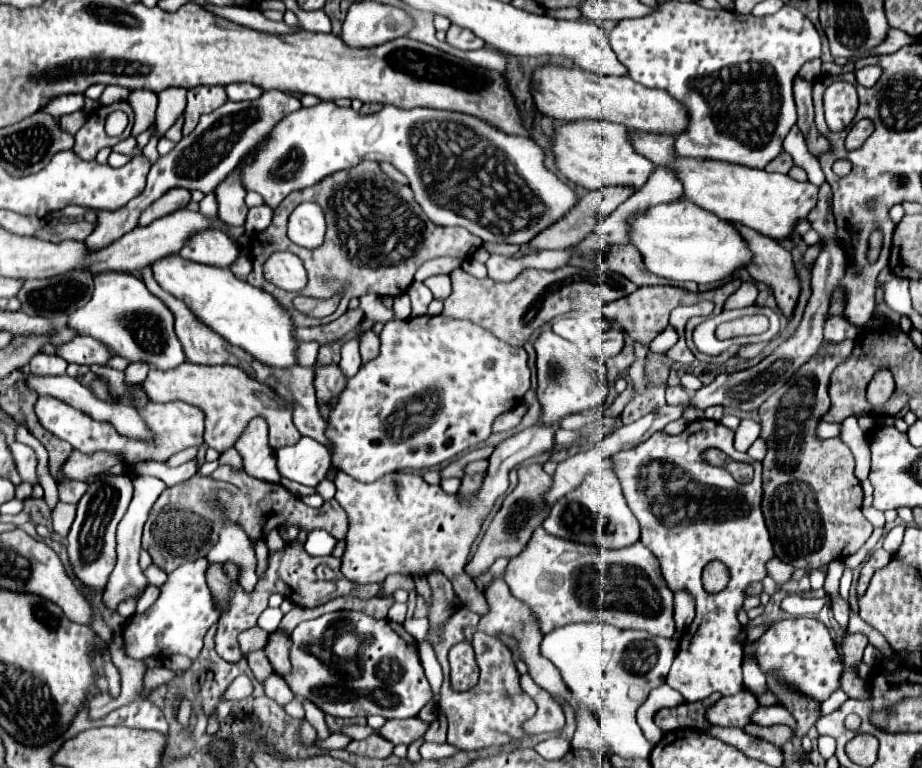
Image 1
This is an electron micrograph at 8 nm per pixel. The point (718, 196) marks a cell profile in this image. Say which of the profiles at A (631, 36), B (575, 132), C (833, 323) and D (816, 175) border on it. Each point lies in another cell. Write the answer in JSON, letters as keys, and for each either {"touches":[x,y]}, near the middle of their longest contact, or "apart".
{"A":{"touches":[713,159]},"B":{"touches":[639,152]},"C":"apart","D":{"touches":[813,182]}}

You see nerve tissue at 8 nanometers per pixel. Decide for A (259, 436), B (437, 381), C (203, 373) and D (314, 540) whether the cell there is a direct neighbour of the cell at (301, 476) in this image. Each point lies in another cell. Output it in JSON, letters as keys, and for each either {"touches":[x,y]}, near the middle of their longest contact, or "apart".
{"A":{"touches":[276,464]},"B":{"touches":[330,456]},"C":{"touches":[289,444]},"D":"apart"}

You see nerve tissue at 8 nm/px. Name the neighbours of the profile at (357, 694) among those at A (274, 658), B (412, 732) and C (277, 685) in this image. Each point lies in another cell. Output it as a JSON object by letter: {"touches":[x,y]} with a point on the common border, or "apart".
{"A":{"touches":[289,656]},"B":{"touches":[401,718]},"C":{"touches":[289,687]}}

